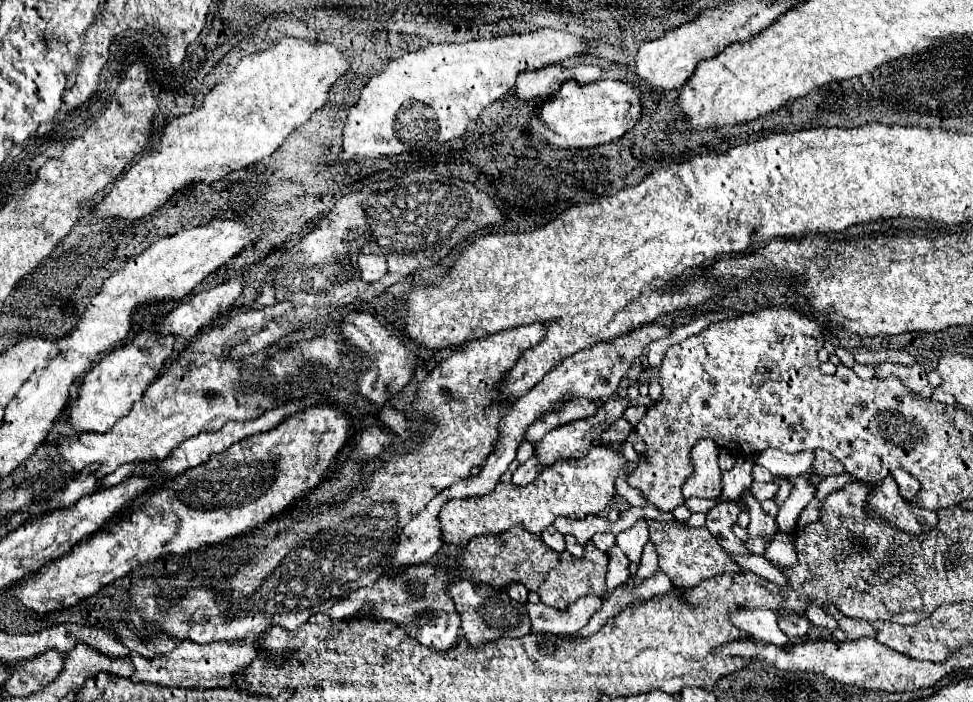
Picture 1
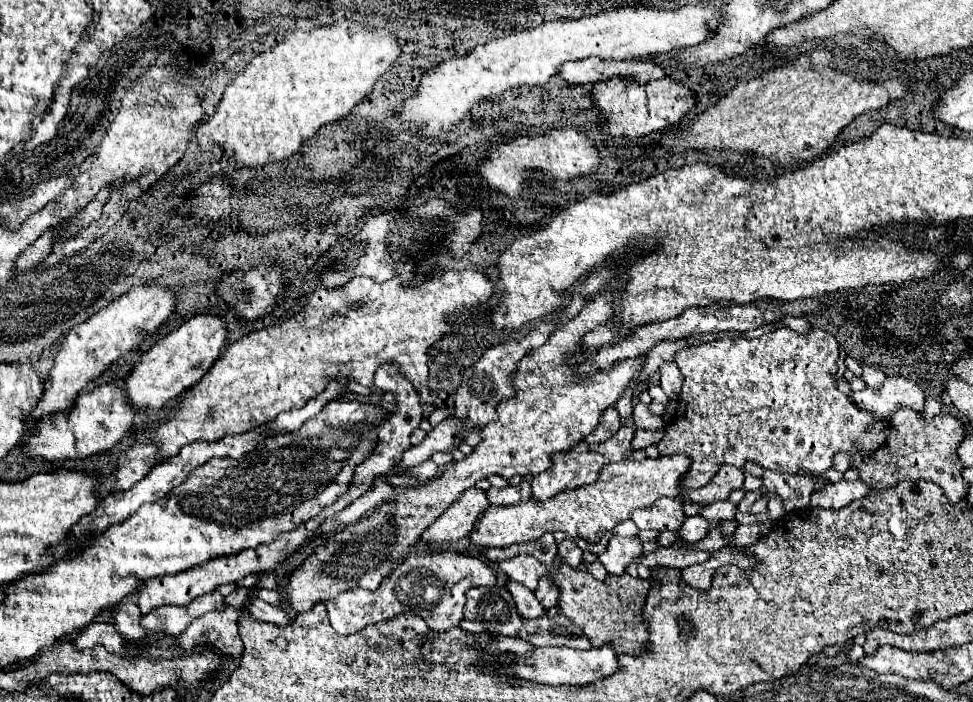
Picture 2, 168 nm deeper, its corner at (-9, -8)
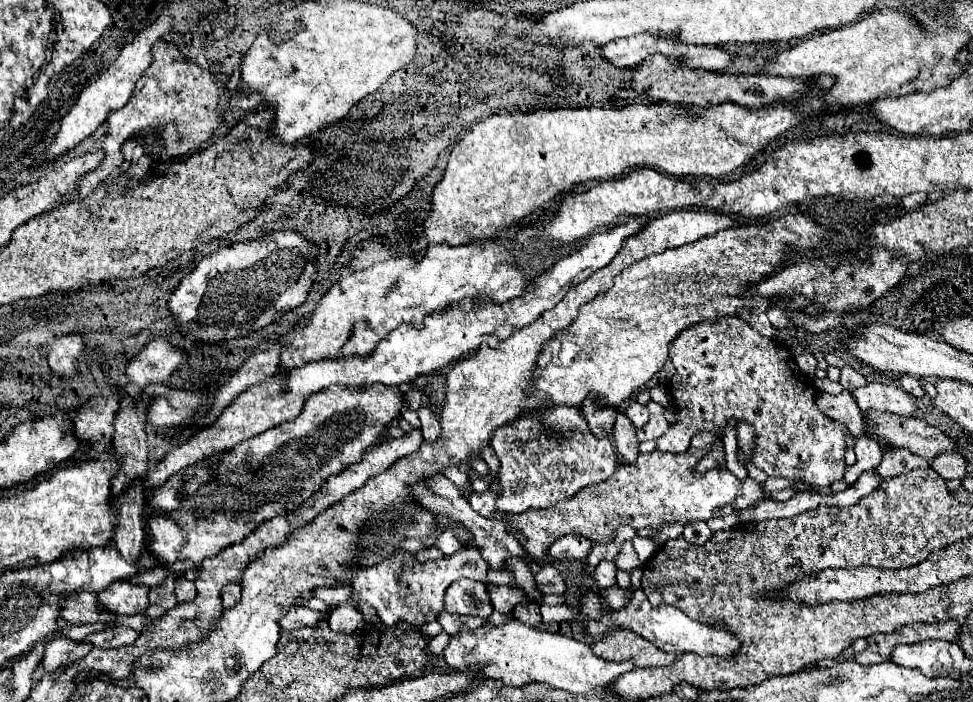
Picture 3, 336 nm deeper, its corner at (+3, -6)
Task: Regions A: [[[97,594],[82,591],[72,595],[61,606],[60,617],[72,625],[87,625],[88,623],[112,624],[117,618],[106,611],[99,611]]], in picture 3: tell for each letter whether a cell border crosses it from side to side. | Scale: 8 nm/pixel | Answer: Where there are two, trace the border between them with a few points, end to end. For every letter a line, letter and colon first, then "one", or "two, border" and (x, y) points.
A: one

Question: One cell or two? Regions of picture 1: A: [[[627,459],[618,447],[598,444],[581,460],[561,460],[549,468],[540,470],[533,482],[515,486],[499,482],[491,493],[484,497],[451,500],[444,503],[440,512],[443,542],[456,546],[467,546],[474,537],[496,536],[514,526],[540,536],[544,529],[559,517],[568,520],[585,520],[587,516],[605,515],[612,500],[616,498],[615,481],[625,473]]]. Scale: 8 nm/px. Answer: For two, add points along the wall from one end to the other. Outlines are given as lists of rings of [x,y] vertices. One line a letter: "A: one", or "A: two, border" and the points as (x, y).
A: one

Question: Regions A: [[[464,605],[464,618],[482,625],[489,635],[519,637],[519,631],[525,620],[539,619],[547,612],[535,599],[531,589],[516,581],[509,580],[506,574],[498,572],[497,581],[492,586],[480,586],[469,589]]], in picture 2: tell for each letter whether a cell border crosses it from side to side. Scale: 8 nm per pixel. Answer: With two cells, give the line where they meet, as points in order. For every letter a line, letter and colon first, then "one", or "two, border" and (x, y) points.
A: two, border (509, 580), (506, 583), (507, 590), (517, 611), (525, 619)

